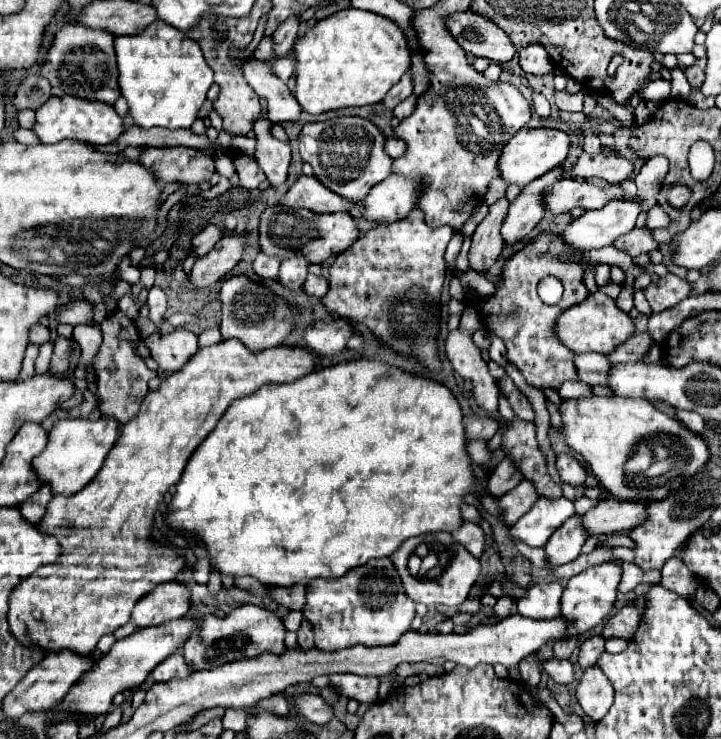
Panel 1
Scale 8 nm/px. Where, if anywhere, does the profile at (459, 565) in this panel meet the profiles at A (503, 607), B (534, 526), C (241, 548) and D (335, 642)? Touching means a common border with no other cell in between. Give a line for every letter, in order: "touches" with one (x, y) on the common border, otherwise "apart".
A: apart
B: apart
C: touches (435, 531)
D: touches (409, 597)

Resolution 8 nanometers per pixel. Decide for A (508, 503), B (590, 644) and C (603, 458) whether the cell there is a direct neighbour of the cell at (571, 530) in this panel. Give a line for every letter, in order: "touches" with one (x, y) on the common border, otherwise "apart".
A: apart
B: apart
C: apart

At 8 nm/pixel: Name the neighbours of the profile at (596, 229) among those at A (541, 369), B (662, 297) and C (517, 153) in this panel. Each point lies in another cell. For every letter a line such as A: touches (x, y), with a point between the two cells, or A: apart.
A: touches (568, 243)
B: apart
C: apart

